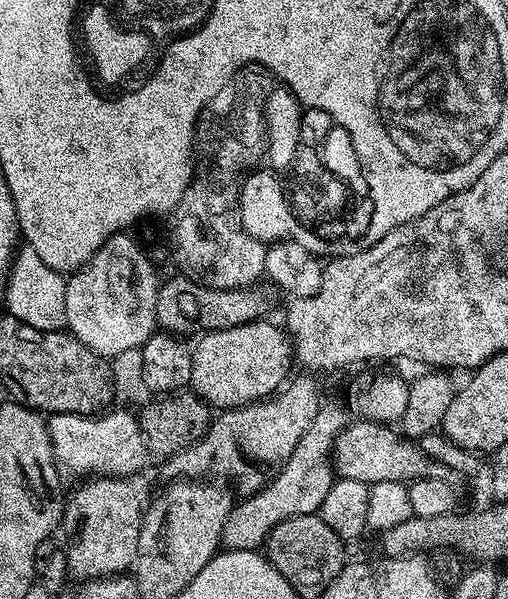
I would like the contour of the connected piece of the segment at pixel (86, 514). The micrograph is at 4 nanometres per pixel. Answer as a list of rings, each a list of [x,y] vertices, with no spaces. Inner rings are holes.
[[[98,474],[83,479],[74,497],[69,497],[69,511],[74,511],[75,518],[82,520],[78,541],[74,549],[69,549],[66,558],[71,577],[79,576],[77,579],[85,582],[100,580],[104,576],[126,574],[133,569],[134,560],[138,557],[142,514],[148,500],[146,484],[138,479],[142,478]]]

